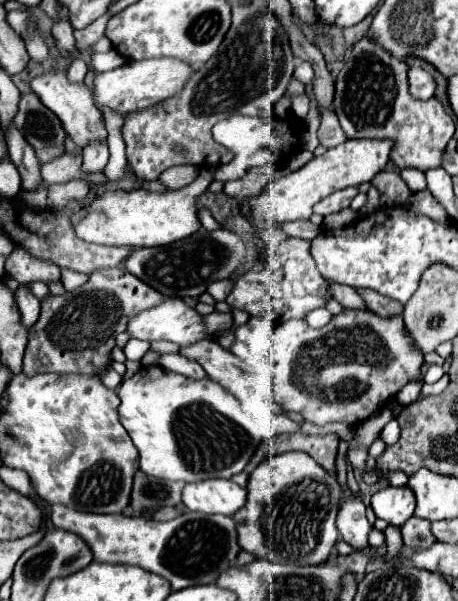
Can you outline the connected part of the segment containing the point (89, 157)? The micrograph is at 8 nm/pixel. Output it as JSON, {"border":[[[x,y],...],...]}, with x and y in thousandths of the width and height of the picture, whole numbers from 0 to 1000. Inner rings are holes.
{"border":[[[201,235],[183,245],[183,271],[179,271],[179,281],[192,285],[192,288],[210,288],[210,285],[223,285],[227,275],[236,271],[236,261],[240,261],[240,251],[236,251],[236,241],[231,235]]]}

